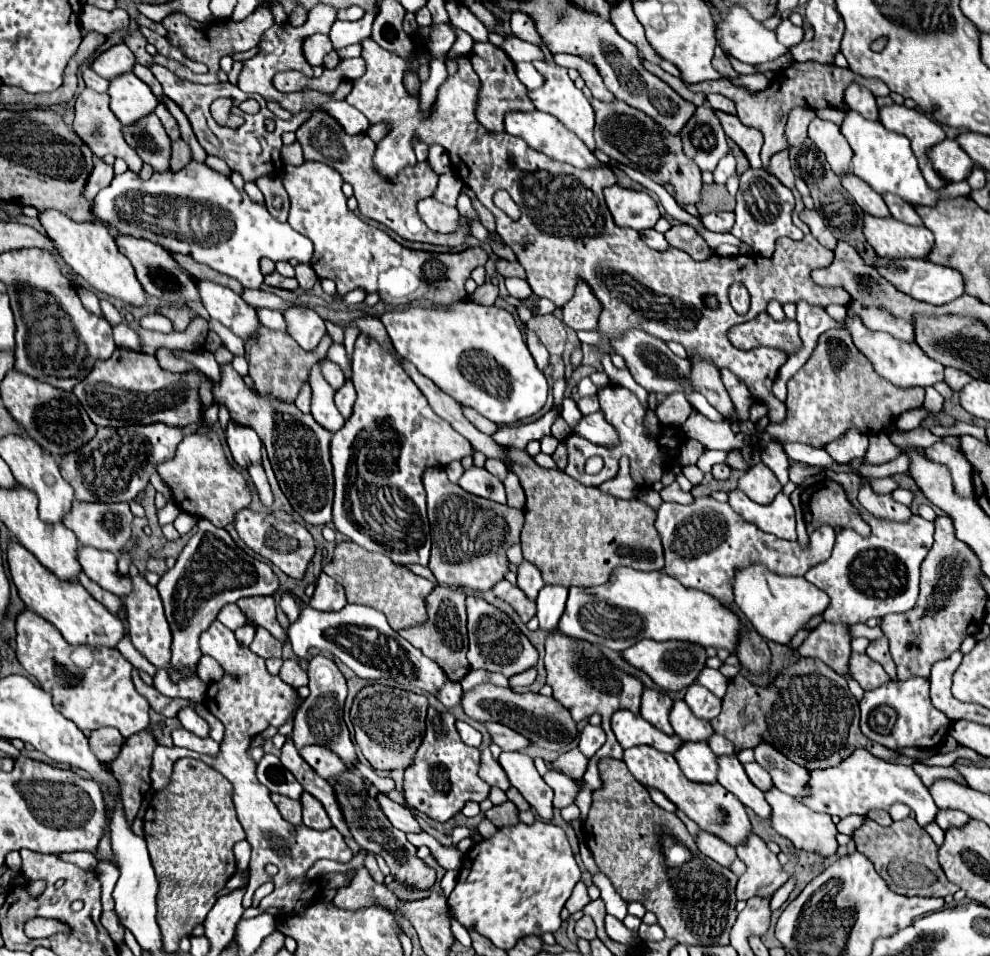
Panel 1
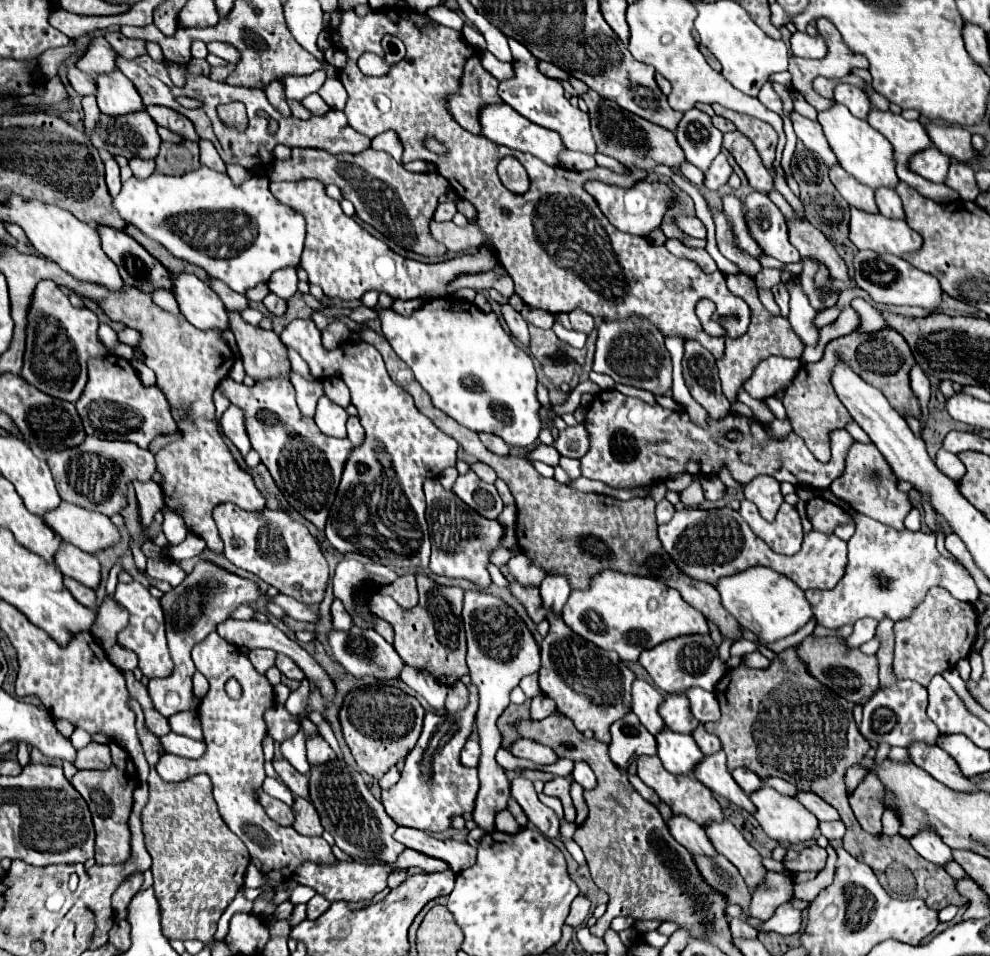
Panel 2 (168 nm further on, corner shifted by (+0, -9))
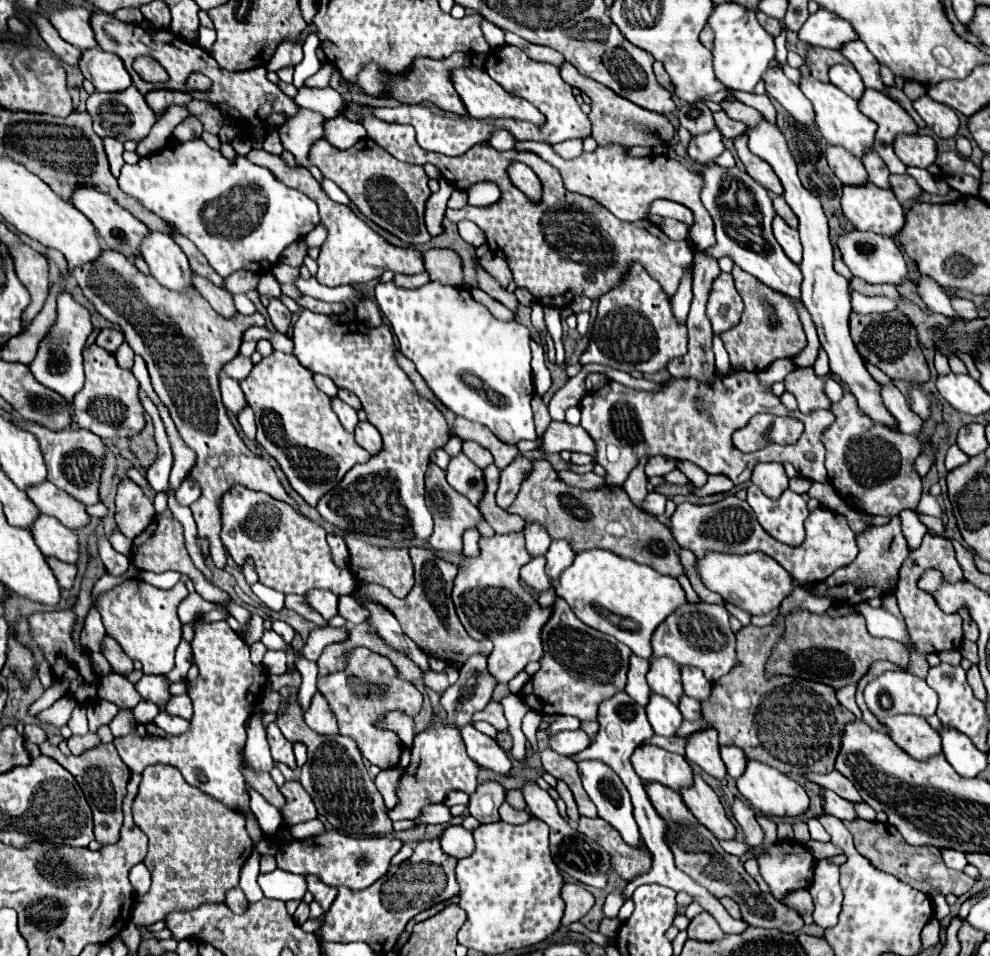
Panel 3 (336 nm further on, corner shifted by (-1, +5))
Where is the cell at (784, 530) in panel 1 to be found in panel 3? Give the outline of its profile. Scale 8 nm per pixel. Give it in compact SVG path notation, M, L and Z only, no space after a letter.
M750 486L748 504L762 528L772 538L790 546L798 546L804 542L804 520L808 518L808 508L800 494L786 490L778 500L772 500L766 498L758 486Z

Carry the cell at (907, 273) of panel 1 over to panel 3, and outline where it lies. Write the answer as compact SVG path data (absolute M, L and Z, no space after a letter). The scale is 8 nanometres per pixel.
M850 230L850 232L844 232L842 236L838 236L836 246L840 248L842 260L850 268L850 272L862 280L868 280L870 284L884 284L884 282L900 284L908 274L902 252L898 250L898 246L888 236L880 236L874 232Z

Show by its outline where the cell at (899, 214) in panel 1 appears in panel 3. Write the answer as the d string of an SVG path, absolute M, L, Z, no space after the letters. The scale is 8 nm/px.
M866 148L864 156L862 156L862 164L868 172L870 182L874 182L878 188L890 188L890 184L888 184L890 172L888 172L886 164L882 162L882 158L872 148Z

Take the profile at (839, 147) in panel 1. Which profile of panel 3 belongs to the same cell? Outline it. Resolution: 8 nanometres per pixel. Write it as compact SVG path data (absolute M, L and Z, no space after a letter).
M768 68L762 76L766 92L776 98L800 124L814 122L814 110L810 108L810 100L800 92L800 88L790 82L780 68Z

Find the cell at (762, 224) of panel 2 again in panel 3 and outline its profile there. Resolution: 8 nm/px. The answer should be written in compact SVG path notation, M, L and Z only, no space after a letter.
M778 216L774 218L774 236L778 240L778 244L782 246L782 250L786 252L786 256L794 262L800 264L802 262L802 244L798 240L798 230L790 228L786 222L782 222Z

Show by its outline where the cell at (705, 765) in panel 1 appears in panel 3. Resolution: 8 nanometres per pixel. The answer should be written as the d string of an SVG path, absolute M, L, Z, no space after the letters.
M650 692L650 700L646 704L646 714L648 714L648 720L654 728L654 732L660 736L668 736L668 738L674 736L674 732L682 724L682 714L678 712L678 706L656 692Z

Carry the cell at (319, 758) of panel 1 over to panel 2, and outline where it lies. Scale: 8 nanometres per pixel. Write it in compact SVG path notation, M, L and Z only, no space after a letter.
M311 738L307 742L307 760L311 766L321 766L321 764L335 760L335 752L331 750L331 746L325 740Z

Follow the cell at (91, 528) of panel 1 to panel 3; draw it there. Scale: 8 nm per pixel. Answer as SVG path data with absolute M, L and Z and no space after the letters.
M48 480L26 488L26 494L42 514L58 518L70 530L78 530L80 526L86 526L90 520L84 504L78 504L78 500L66 496L66 492L58 490Z

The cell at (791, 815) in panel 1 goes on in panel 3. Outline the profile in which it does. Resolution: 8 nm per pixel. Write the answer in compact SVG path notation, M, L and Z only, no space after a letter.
M746 758L746 772L736 782L740 794L764 816L776 816L776 818L794 818L800 812L804 812L810 804L804 788L796 784L786 774L778 772L776 768L770 768L768 764L762 764L758 760Z

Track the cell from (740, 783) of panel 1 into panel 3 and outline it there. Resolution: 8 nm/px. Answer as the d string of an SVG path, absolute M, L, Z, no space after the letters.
M704 730L704 732L690 734L686 738L686 758L698 764L710 776L726 778L726 766L720 760L716 730Z

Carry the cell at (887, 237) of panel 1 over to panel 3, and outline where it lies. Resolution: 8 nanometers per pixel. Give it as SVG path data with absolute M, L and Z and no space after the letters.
M870 180L860 186L844 186L840 204L844 216L854 224L856 230L892 236L904 226L902 206L892 190L882 190Z

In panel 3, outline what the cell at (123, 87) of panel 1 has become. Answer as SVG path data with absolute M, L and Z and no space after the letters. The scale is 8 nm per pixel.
M102 48L82 50L78 70L94 84L98 92L118 92L132 84L132 78L122 60L112 52L104 52Z

